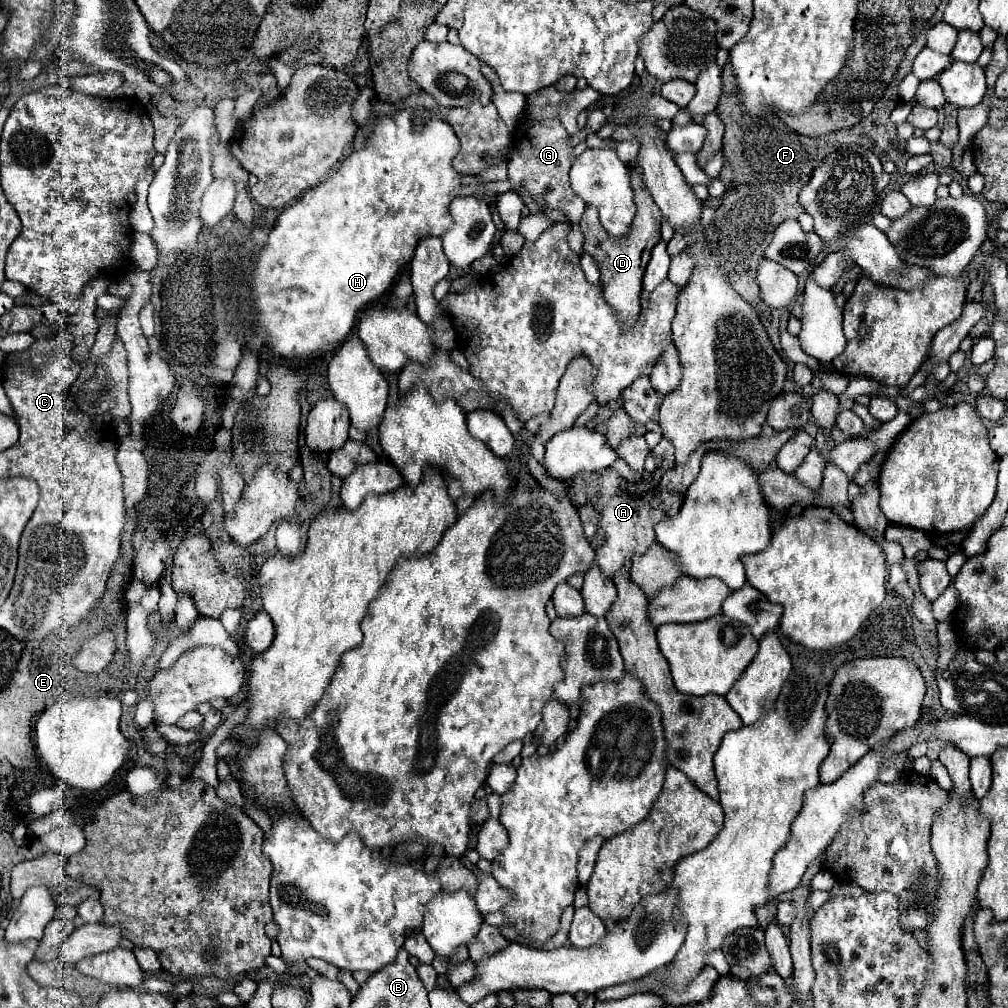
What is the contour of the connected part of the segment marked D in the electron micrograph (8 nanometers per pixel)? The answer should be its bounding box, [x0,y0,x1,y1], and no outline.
[580,161,660,325]

